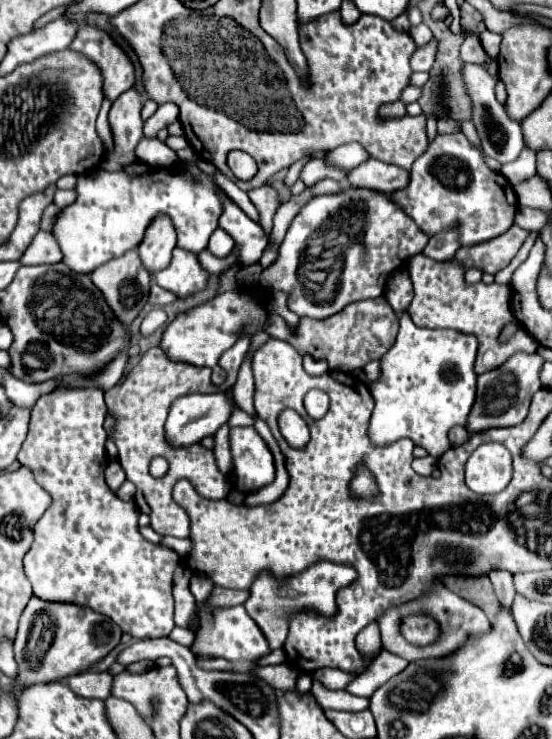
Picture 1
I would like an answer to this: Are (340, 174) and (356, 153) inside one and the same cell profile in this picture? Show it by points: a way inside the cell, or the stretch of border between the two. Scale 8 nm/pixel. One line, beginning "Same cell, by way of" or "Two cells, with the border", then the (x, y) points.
Two cells, with the border (325, 159), (326, 161), (331, 162), (332, 165), (344, 166), (346, 167), (346, 169), (349, 169), (350, 171)

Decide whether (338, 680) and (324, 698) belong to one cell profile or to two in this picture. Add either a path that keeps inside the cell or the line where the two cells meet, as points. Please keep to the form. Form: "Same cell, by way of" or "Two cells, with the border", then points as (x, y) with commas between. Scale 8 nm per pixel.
Two cells, with the border (313, 679), (318, 680), (325, 688), (327, 688), (328, 691), (339, 691), (345, 689)

